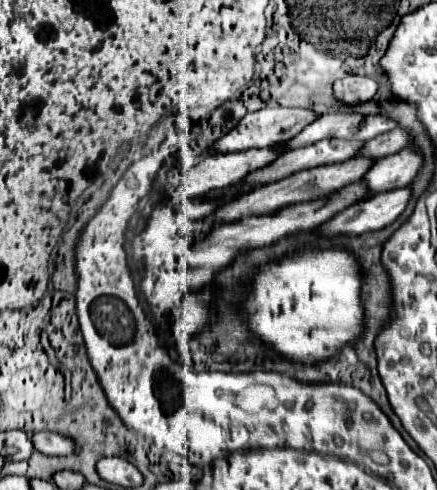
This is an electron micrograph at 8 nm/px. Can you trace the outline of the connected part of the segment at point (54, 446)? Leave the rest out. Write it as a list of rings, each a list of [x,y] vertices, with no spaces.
[[[32,432],[30,434],[30,442],[34,446],[36,452],[42,452],[42,454],[54,454],[54,456],[68,456],[70,452],[76,450],[76,444],[74,440],[70,438],[64,438],[56,432]]]

